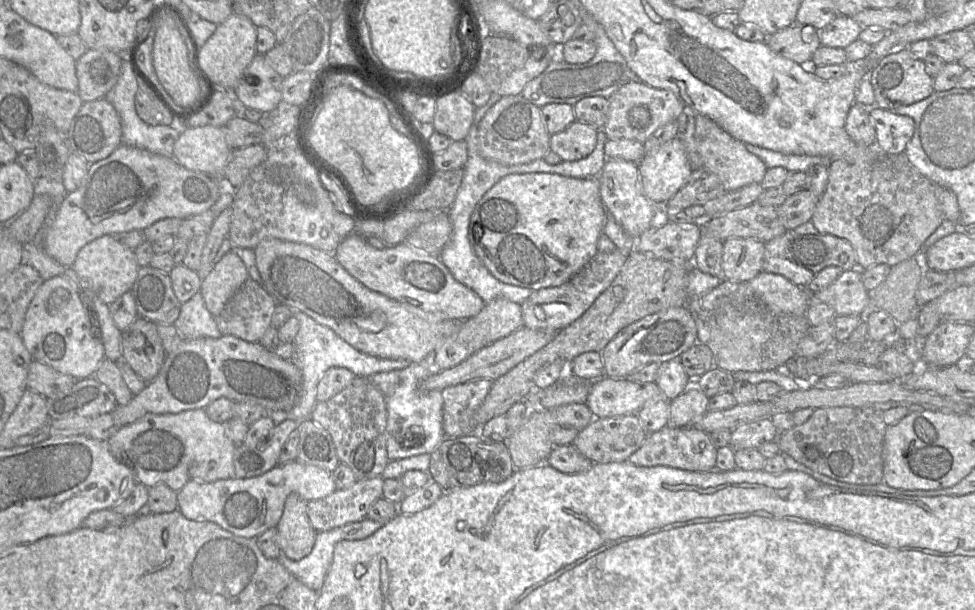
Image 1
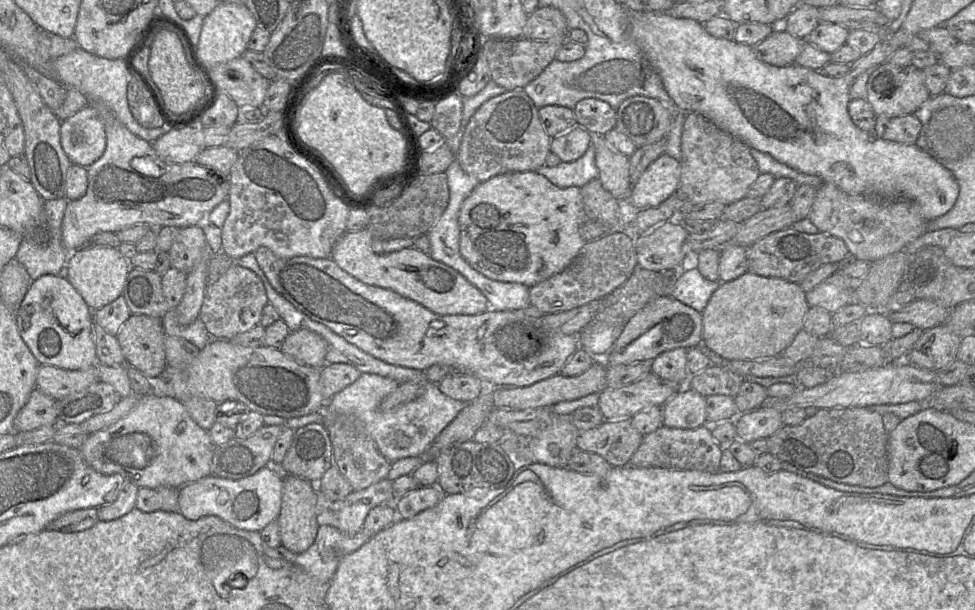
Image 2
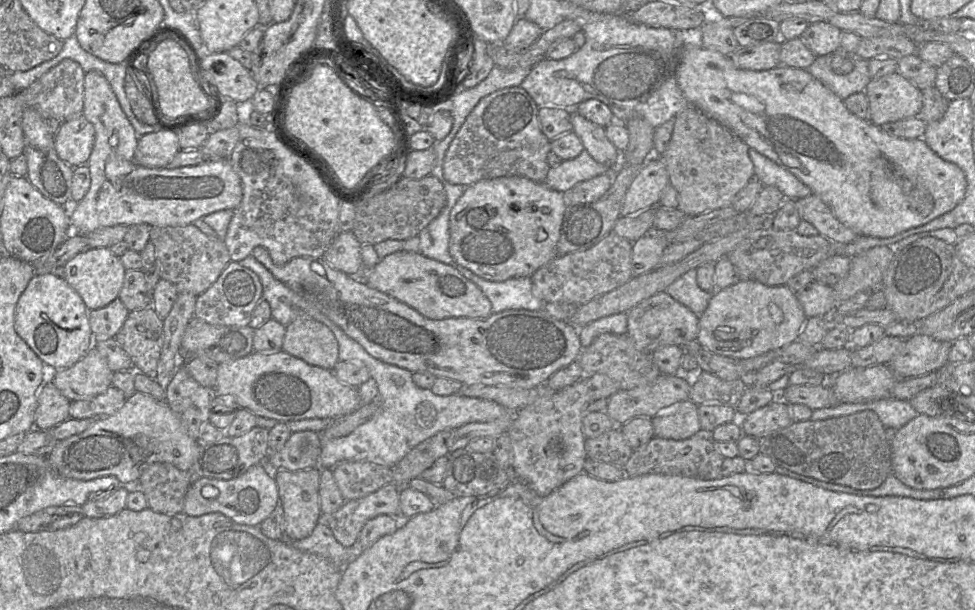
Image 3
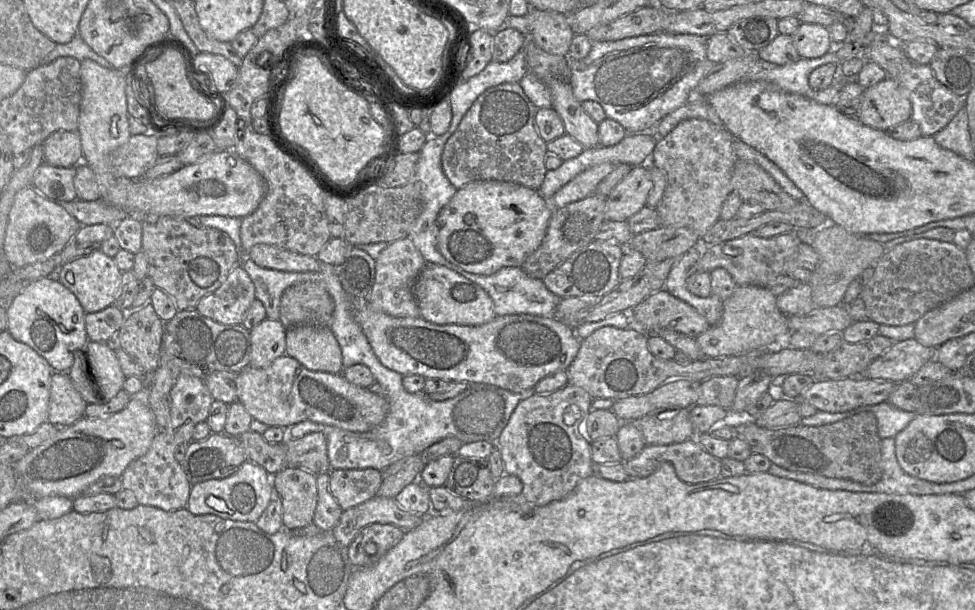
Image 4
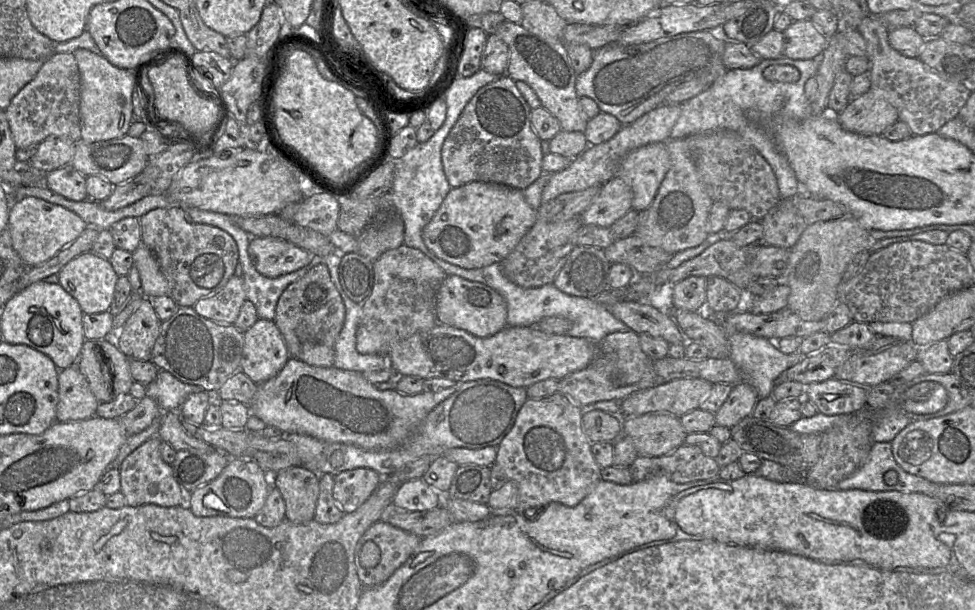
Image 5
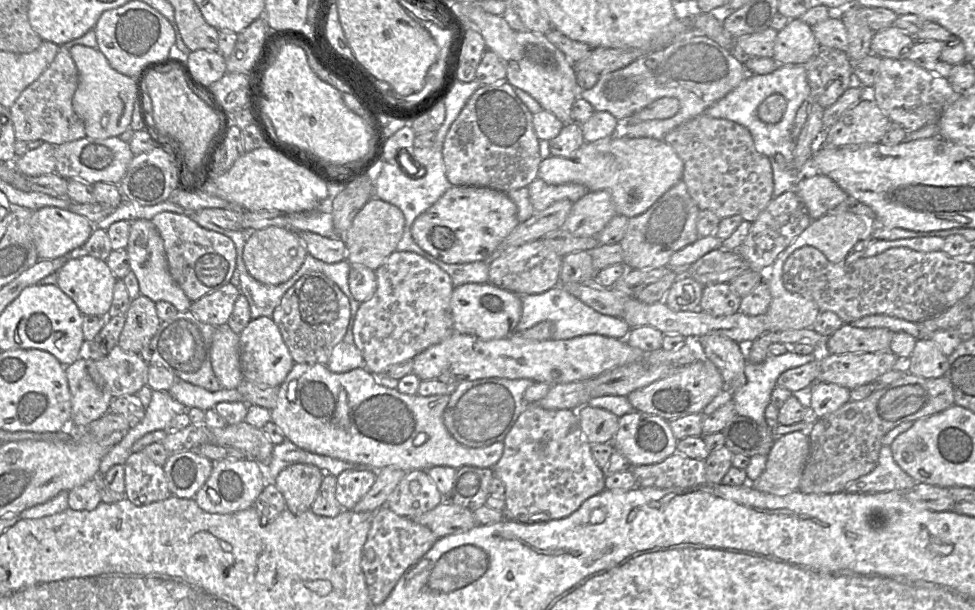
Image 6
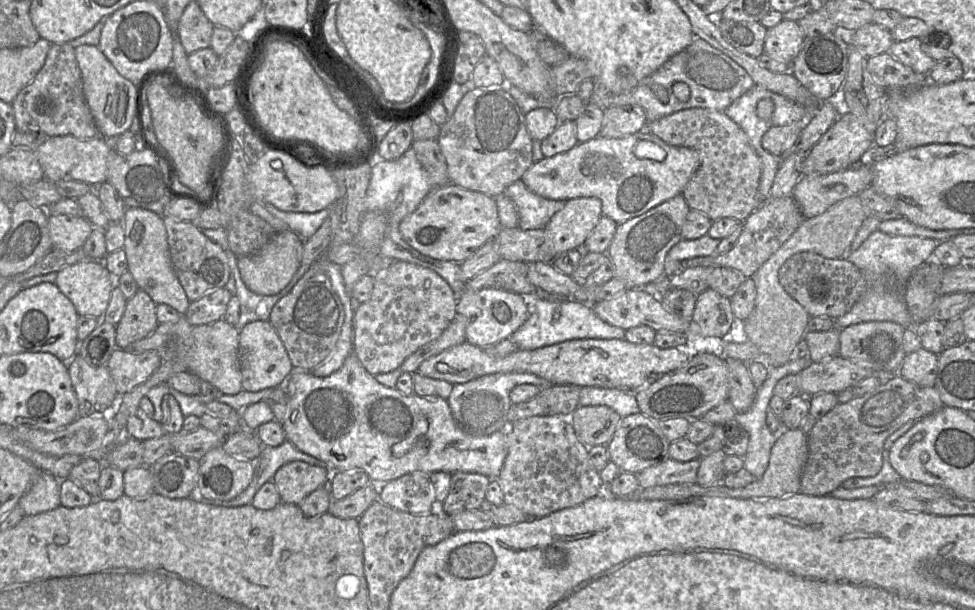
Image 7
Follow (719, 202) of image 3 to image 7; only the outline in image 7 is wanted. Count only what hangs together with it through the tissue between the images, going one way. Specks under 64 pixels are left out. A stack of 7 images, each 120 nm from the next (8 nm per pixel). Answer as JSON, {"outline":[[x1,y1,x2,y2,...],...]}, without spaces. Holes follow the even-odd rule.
{"outline":[[682,194,651,208,647,212,619,223,608,249,607,256,614,265,614,276,623,280,629,288,648,288,664,275,665,257,669,250,683,239,682,226,690,208]]}

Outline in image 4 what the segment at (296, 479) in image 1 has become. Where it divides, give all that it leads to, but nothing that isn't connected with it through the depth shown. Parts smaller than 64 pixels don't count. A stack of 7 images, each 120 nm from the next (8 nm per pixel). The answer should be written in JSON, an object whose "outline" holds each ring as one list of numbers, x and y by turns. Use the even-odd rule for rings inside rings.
{"outline":[[247,460,226,478,210,479,192,485,186,508,192,514,214,514,224,519,255,523,275,494,272,476,262,466]]}

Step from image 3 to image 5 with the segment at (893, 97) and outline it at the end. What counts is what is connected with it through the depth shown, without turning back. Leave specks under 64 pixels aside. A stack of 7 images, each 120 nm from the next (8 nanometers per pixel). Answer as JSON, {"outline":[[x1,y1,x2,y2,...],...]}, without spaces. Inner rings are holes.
{"outline":[[873,89,851,99,837,120,849,132,862,135,882,135,899,120,898,111]]}

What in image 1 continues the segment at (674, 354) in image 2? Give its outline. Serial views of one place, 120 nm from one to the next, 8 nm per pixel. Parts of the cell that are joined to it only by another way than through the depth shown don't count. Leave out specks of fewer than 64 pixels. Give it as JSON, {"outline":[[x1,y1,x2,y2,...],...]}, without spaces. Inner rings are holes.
{"outline":[[680,358,661,363,655,382,660,388,662,396,669,401,682,394,692,385]]}

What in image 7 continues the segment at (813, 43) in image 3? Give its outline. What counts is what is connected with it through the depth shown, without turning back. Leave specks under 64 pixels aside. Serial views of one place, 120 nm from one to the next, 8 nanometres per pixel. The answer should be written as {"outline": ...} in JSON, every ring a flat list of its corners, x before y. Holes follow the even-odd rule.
{"outline":[[783,19,776,26,767,29,764,53,773,59,792,64,801,51,805,38,797,21]]}

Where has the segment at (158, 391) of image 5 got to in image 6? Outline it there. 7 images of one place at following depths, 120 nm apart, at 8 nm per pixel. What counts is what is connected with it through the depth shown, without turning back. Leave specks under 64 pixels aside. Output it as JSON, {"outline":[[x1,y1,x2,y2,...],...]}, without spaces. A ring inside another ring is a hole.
{"outline":[[175,378,168,391,176,401,183,404,186,408,196,407,204,411,213,408,219,402,243,401,242,395,237,389,222,388,218,391,208,391,180,378]]}

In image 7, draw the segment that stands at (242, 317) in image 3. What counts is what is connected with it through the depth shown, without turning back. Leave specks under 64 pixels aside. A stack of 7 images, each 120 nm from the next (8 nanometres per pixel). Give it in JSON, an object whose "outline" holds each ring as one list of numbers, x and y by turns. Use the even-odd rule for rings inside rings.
{"outline":[[220,288,204,294,191,302,184,317,191,326,209,324,222,319,232,294,225,288]]}

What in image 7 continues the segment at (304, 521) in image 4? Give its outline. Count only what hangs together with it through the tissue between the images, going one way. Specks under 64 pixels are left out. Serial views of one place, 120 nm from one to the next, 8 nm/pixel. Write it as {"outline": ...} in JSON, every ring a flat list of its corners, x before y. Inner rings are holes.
{"outline":[[292,461,277,470,272,482,282,502,298,505,319,487,329,486,330,477,331,473,323,467]]}

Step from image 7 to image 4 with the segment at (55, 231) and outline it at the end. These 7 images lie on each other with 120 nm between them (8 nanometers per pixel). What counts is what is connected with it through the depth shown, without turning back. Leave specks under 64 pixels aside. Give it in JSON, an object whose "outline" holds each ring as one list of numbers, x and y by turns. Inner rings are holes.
{"outline":[[33,186,17,192,9,212,4,255,15,267,46,260,62,251,79,231,80,223,59,203,49,200]]}

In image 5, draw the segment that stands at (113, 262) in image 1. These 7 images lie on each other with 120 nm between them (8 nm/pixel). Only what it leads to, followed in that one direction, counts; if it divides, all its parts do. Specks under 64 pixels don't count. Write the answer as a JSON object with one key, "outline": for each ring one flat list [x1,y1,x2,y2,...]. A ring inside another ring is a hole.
{"outline":[[88,251,69,261,58,273,59,284,77,300,84,314,97,314,110,310,118,275,109,260]]}

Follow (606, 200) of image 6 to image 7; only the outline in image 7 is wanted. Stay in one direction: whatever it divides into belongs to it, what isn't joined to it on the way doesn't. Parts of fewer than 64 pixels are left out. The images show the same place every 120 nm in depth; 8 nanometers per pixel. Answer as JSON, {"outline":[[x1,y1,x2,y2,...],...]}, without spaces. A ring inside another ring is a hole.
{"outline":[[577,197,567,200,565,206,556,212,544,230,556,250,557,255,561,255,571,249,582,249,582,246,591,234,602,213,602,203,596,197]]}

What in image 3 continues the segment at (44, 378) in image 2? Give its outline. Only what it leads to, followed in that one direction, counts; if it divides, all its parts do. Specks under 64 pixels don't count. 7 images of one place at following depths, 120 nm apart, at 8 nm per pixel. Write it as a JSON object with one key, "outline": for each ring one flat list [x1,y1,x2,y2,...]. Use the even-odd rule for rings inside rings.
{"outline":[[93,346,73,366,58,370,52,383,70,401,92,398,112,386,114,372]]}

